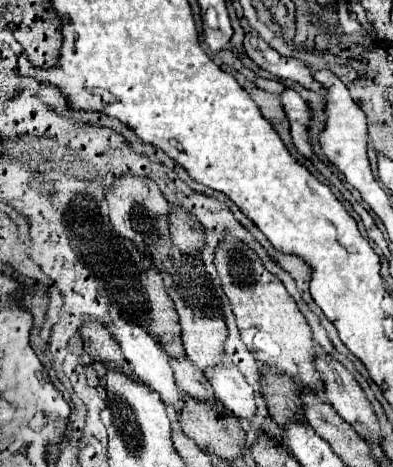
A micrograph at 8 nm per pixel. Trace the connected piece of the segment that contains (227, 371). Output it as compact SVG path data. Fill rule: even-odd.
M220 364L208 374L216 398L240 420L252 422L256 418L254 390L246 378L232 364Z

